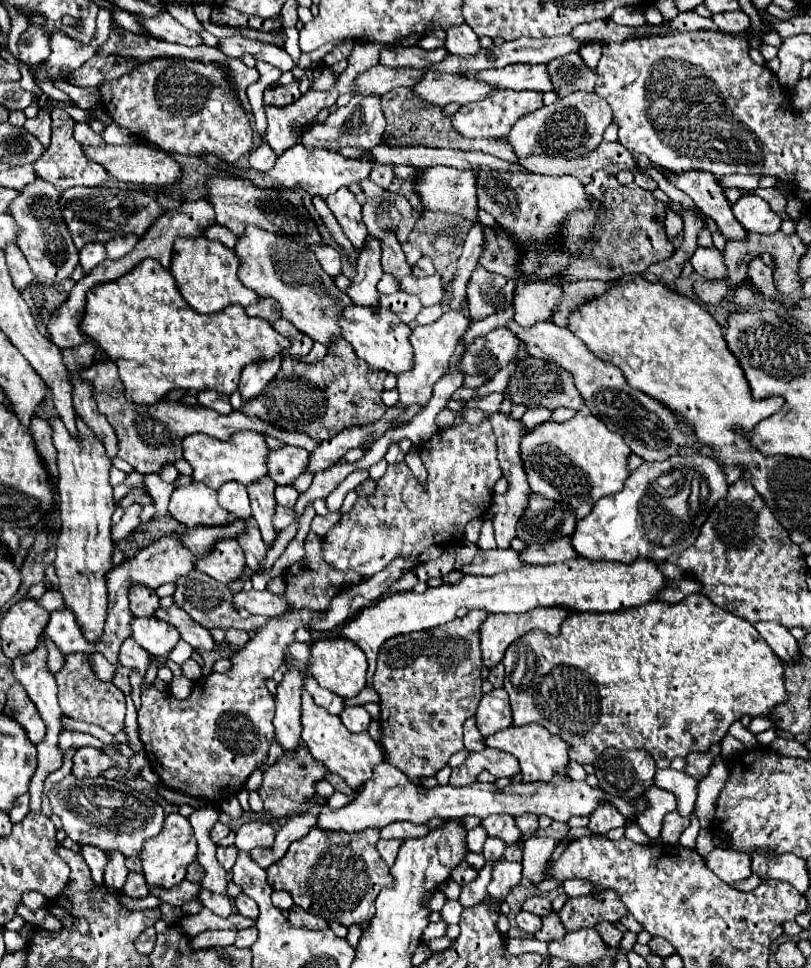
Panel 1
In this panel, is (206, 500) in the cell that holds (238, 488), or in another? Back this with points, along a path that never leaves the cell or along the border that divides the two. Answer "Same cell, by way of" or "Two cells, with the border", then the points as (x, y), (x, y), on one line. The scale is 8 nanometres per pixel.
Two cells, with the border (217, 490), (218, 503), (226, 511), (228, 511), (228, 513), (230, 513), (232, 518)

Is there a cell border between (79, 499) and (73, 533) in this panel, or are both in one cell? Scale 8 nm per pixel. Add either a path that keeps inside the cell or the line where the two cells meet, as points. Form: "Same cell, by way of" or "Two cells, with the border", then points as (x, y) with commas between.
Same cell, by way of (83, 520)

